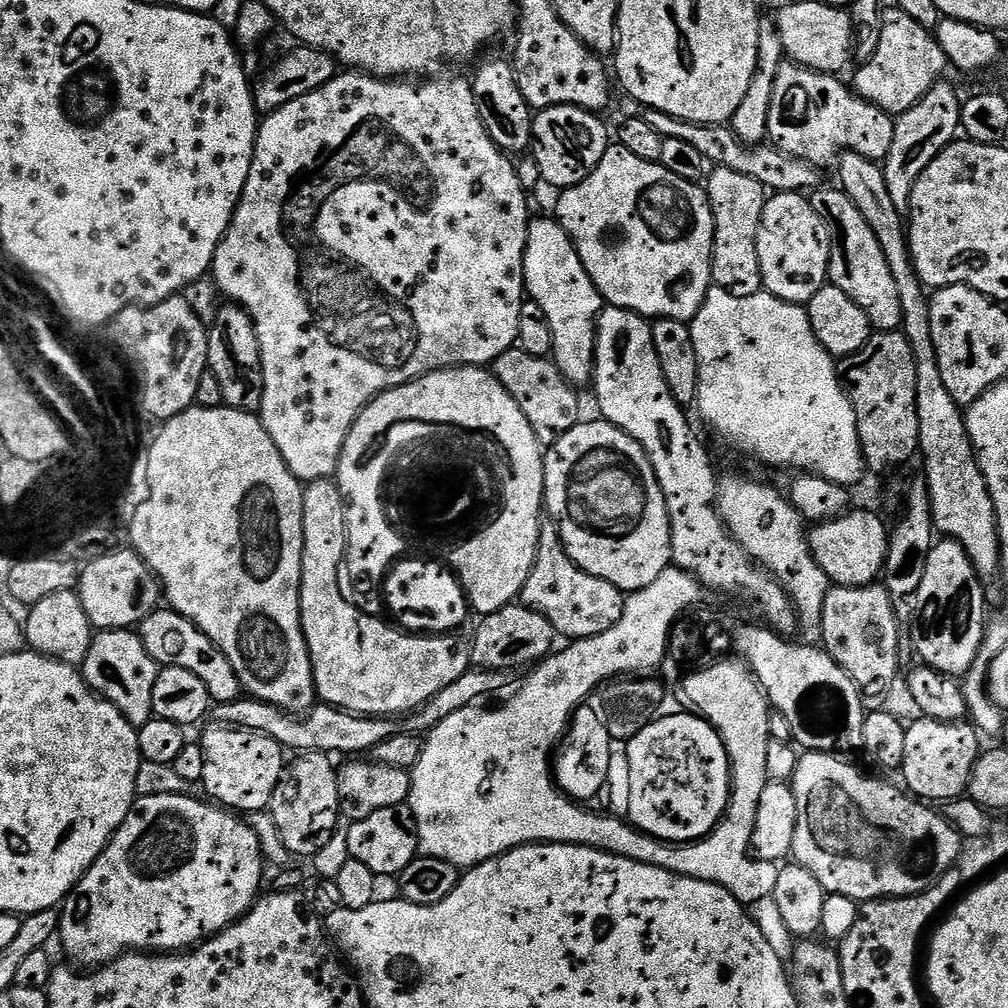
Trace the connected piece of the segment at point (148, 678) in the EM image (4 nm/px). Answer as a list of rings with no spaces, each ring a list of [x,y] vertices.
[[[126,628],[97,631],[93,635],[92,645],[82,665],[82,675],[89,688],[101,700],[111,702],[130,723],[137,726],[153,719],[152,699],[154,698],[154,682],[158,678],[159,673],[160,668],[154,662],[154,658],[150,658],[150,654],[146,654],[146,646],[142,646],[139,635],[135,631]]]

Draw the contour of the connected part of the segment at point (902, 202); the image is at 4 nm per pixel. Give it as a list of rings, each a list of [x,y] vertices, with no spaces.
[[[947,82],[935,84],[926,95],[910,110],[895,117],[894,142],[890,142],[890,154],[882,162],[886,187],[890,190],[890,199],[898,210],[907,213],[912,207],[912,191],[926,166],[942,154],[947,144],[957,139],[960,127],[960,105],[962,96],[956,93],[956,88]]]

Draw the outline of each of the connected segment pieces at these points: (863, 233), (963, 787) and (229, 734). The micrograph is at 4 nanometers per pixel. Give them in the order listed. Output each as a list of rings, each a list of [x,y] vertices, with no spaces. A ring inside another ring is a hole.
[[[839,187],[820,188],[811,193],[810,199],[814,210],[818,210],[818,218],[825,220],[832,229],[832,257],[828,263],[828,279],[838,290],[850,294],[858,306],[862,306],[862,314],[866,314],[876,332],[895,332],[904,323],[902,318],[902,298],[898,298],[898,285],[894,283],[894,274],[890,274],[890,262],[886,262],[886,254],[882,254],[882,246],[878,246],[878,238],[874,238],[874,230],[866,226],[866,218],[858,214],[858,206],[850,202],[848,195]]]
[[[919,718],[907,725],[906,758],[902,775],[907,791],[924,802],[959,800],[968,791],[968,783],[982,751],[982,736],[971,723],[942,722]]]
[[[211,726],[199,737],[202,754],[206,758],[206,770],[202,788],[209,792],[217,805],[237,814],[260,812],[269,807],[272,795],[286,767],[285,749],[274,738],[261,732],[247,732],[244,728]]]

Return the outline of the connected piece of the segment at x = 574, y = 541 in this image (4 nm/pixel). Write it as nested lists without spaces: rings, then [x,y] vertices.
[[[595,419],[575,424],[544,452],[544,508],[560,525],[564,548],[577,566],[631,594],[650,586],[672,564],[670,514],[644,447],[618,426]]]

